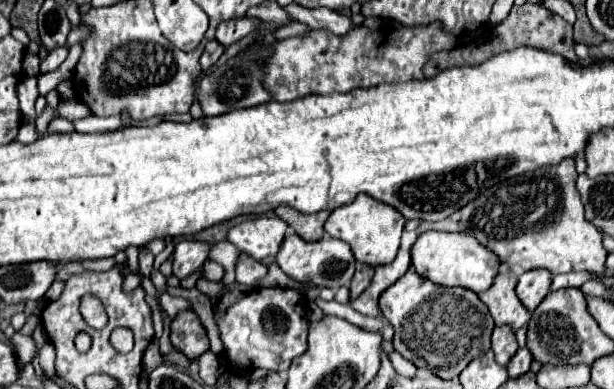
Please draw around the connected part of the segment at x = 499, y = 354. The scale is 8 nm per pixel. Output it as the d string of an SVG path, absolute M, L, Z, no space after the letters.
M496 326L492 332L492 350L496 354L496 362L506 366L506 362L516 354L518 342L510 326Z

